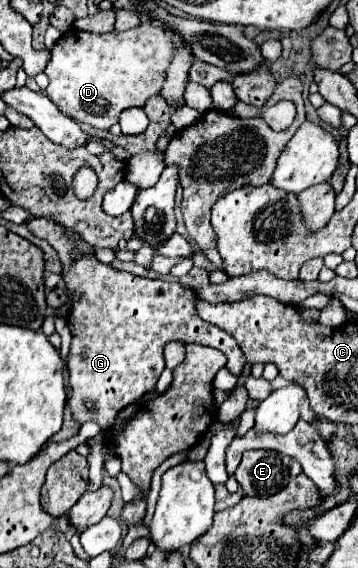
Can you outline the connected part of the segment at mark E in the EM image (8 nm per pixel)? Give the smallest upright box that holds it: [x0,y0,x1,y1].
[234,450,290,498]

